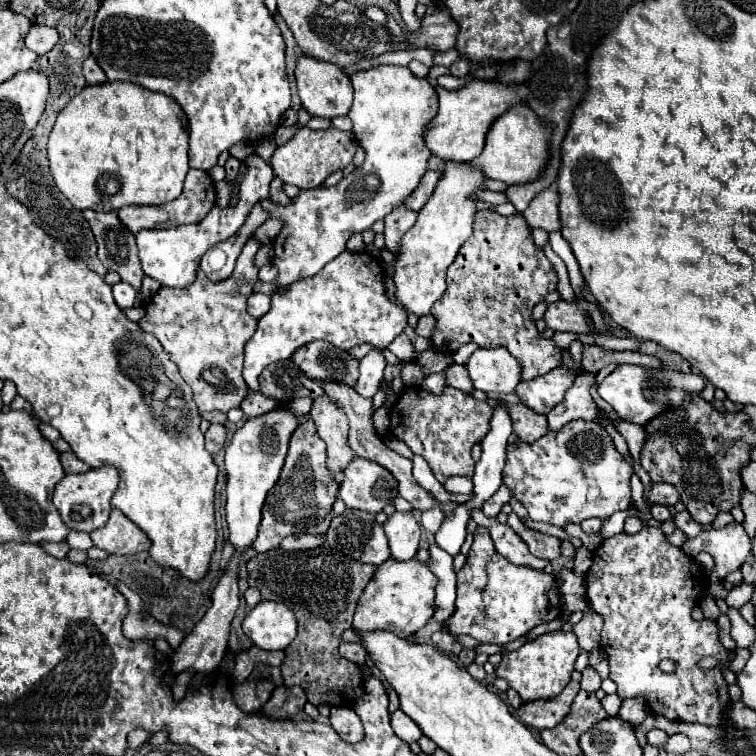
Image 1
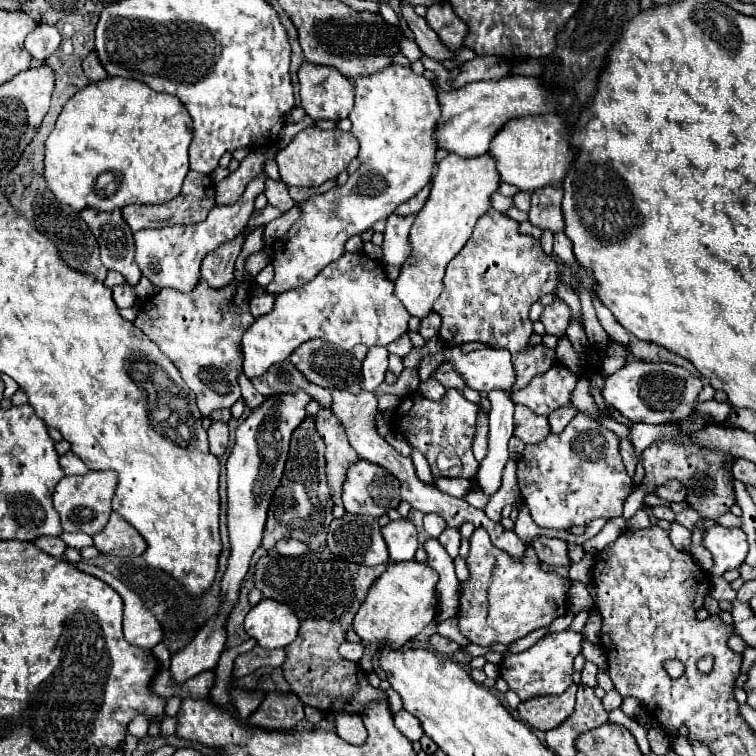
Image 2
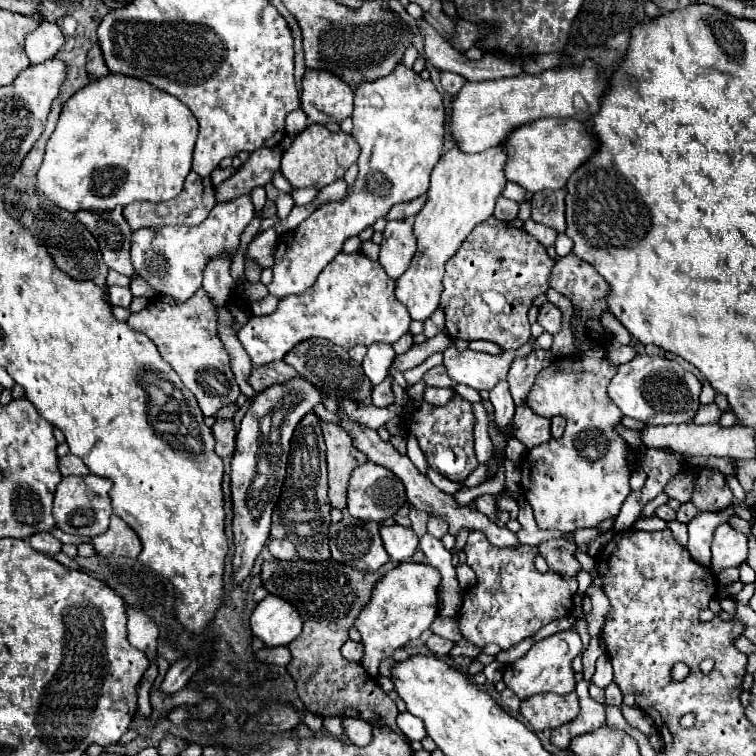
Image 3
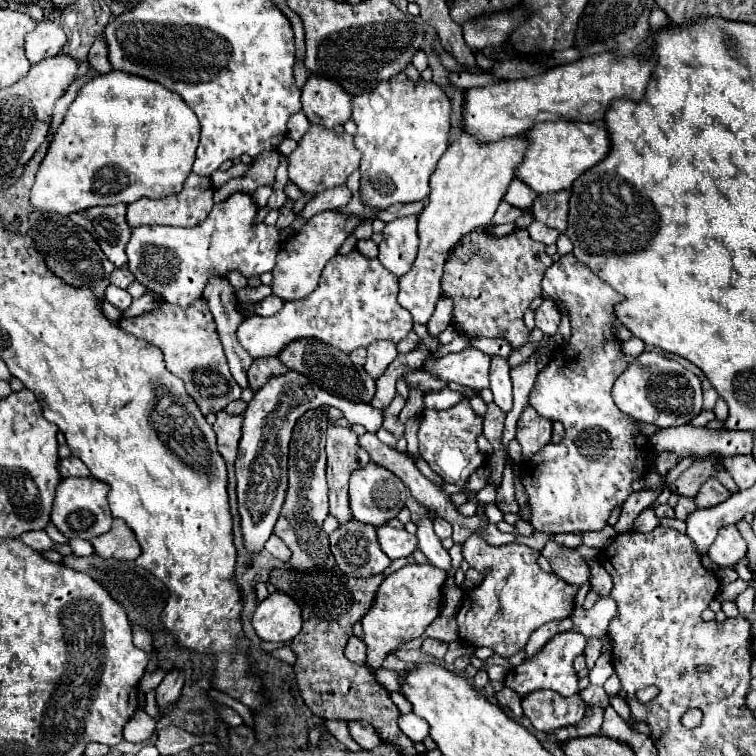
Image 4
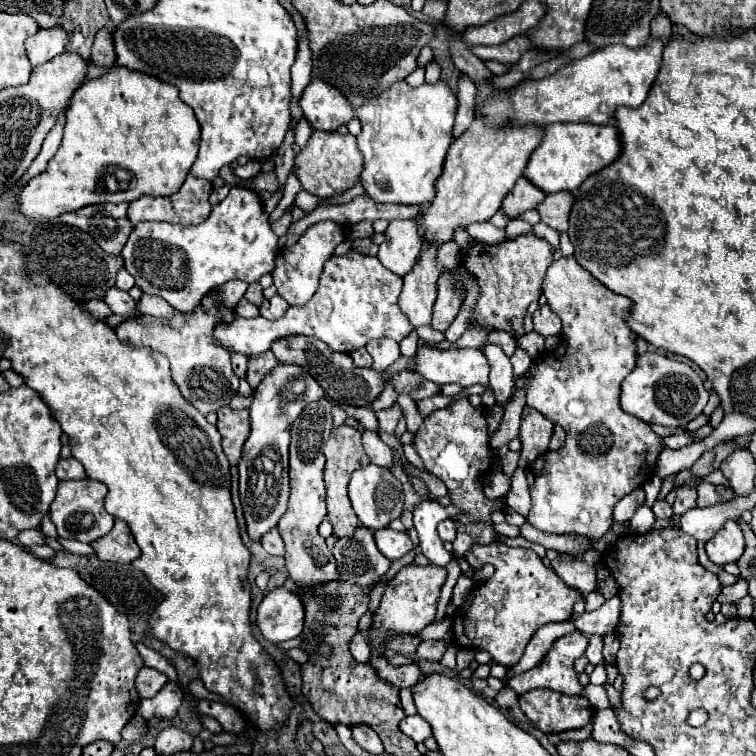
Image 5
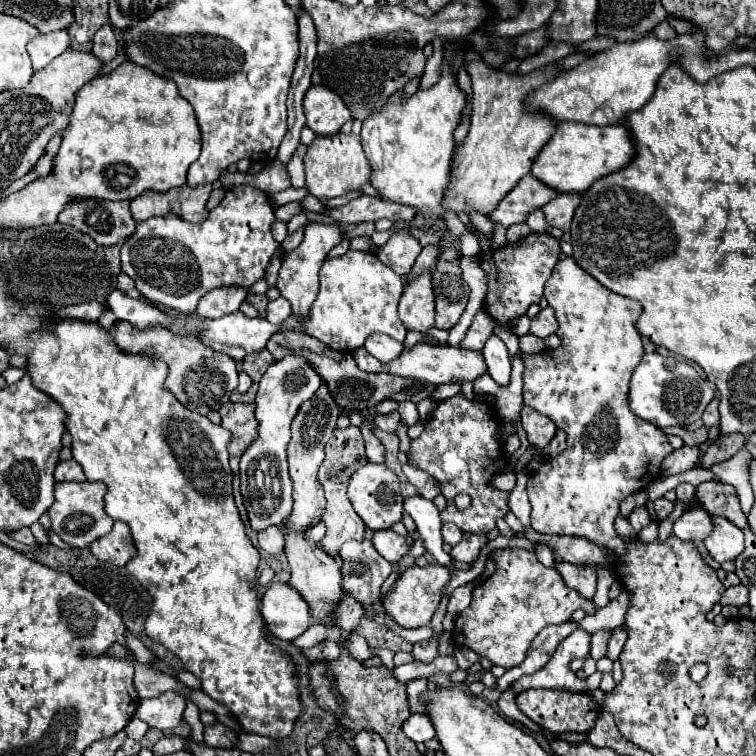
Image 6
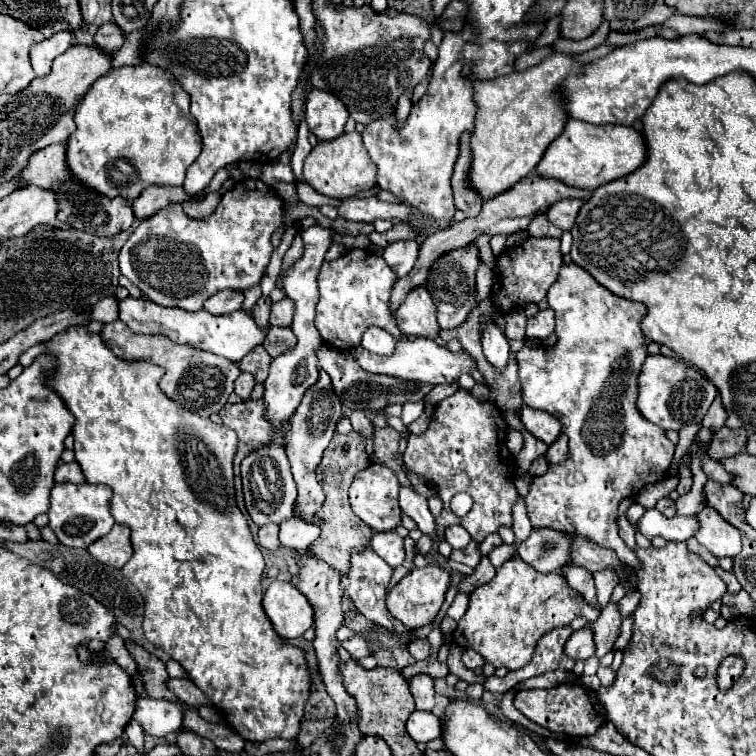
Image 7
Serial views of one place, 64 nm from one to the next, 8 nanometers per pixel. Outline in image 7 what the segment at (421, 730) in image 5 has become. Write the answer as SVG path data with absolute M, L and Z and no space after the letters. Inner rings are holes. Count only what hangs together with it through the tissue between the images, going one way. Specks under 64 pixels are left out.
M412 712L406 722L406 732L414 742L430 742L442 736L442 726L432 712Z

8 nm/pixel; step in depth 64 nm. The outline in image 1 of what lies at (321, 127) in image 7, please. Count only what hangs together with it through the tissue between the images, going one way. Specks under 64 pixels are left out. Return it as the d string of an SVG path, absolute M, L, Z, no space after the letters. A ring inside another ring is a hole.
M300 56L296 60L296 84L298 84L298 96L302 100L302 106L308 110L310 116L320 118L334 118L334 116L346 116L352 106L352 82L342 72L342 68L320 62L310 56Z

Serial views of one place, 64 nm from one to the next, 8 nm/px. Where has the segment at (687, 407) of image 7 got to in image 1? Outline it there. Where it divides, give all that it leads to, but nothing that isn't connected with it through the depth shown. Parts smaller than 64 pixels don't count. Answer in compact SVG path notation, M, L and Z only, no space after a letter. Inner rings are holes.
M622 364L622 366L616 366L598 384L598 394L604 402L608 402L614 408L614 412L622 420L628 420L634 424L646 424L648 420L652 420L656 414L660 414L668 406L680 406L686 400L686 396L702 392L702 388L704 388L704 378L698 374L684 374L672 368L650 372L642 366Z

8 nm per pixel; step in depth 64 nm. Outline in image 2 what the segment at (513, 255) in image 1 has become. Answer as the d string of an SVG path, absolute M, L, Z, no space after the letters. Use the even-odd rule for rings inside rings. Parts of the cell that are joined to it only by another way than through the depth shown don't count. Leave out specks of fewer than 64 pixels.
M494 208L478 220L474 226L472 238L466 242L462 252L448 264L446 276L444 276L444 292L440 298L434 302L432 312L440 314L442 326L438 330L438 338L442 346L454 348L464 342L482 342L492 348L506 348L512 352L512 361L516 372L516 384L512 390L524 388L534 376L550 370L550 366L556 362L556 352L546 348L546 346L530 346L530 336L532 336L532 320L528 318L530 306L538 302L544 294L554 292L558 286L558 268L556 262L544 254L540 240L522 234L518 230L518 222L496 212Z

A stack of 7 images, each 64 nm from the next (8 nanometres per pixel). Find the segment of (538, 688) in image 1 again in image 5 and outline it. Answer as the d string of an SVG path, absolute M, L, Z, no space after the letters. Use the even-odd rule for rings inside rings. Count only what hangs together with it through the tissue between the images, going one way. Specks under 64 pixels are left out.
M574 630L574 632L566 634L566 636L560 636L560 638L550 646L550 650L546 652L544 660L542 660L538 666L530 668L530 670L526 670L526 672L522 672L522 674L512 676L506 684L508 684L510 688L514 688L518 694L530 692L530 690L534 690L534 688L550 688L550 690L556 690L556 692L562 692L562 694L580 694L582 686L580 686L578 674L572 664L574 664L576 658L580 658L580 656L584 654L586 646L588 646L588 636L582 634L582 632L578 632L578 630Z

